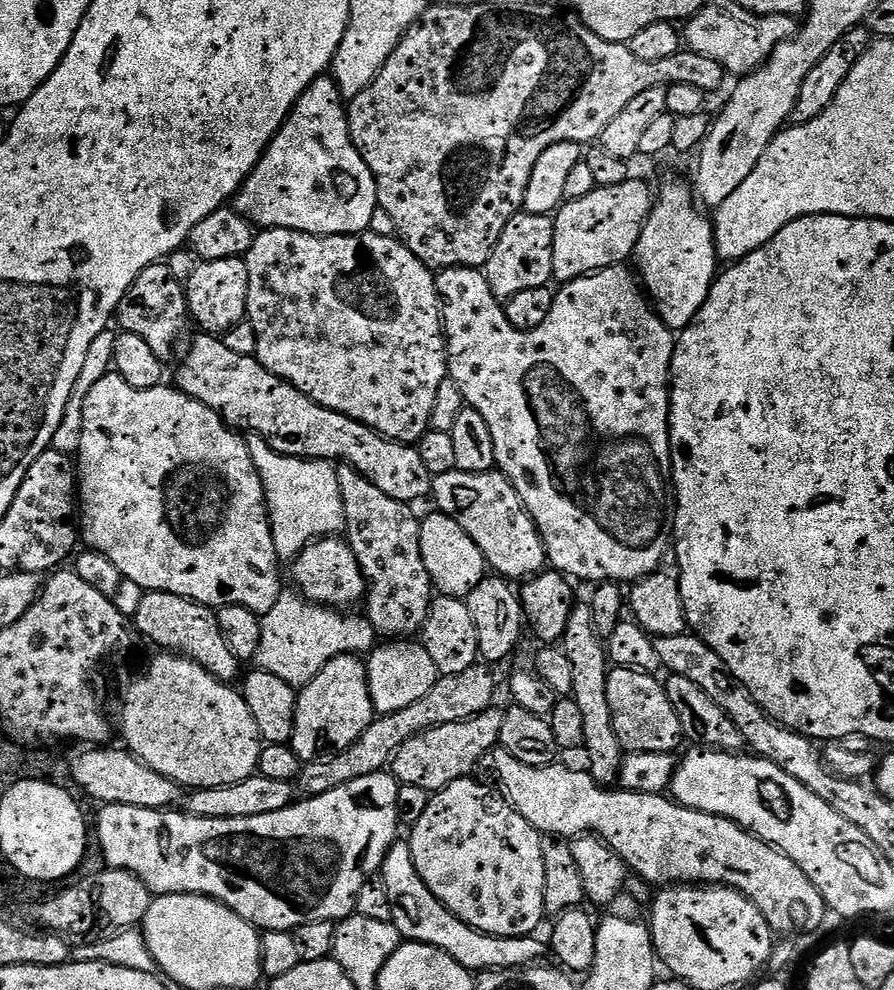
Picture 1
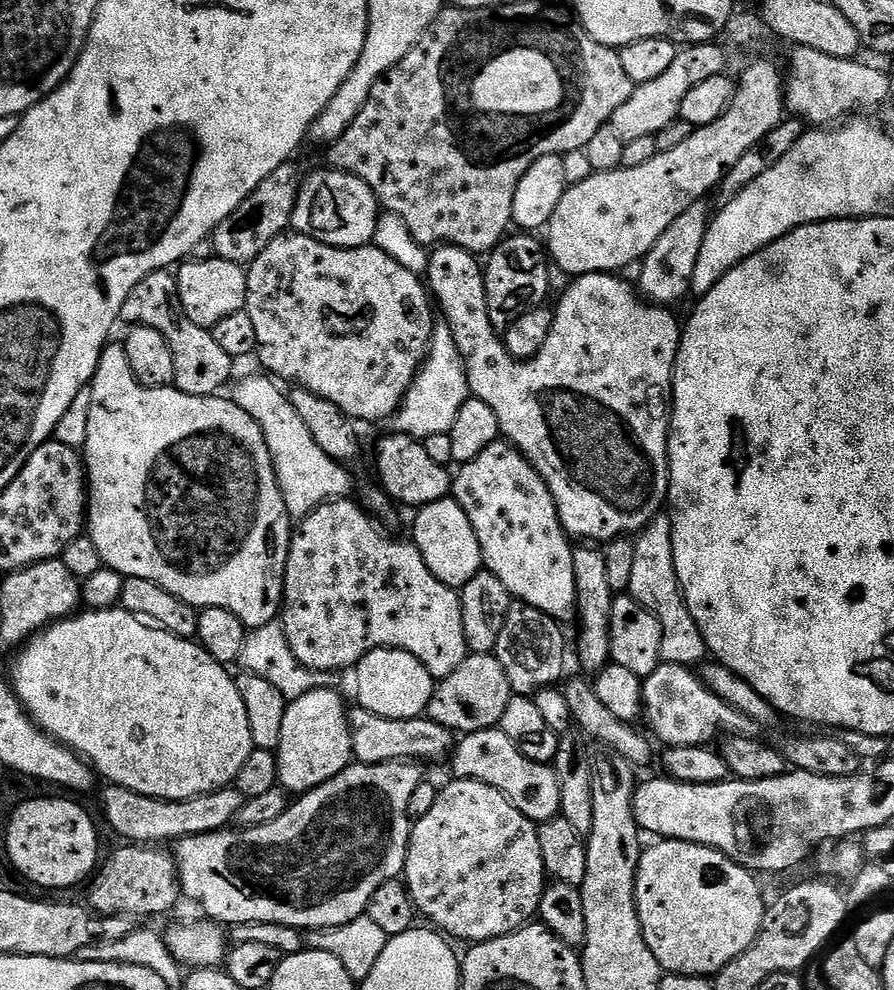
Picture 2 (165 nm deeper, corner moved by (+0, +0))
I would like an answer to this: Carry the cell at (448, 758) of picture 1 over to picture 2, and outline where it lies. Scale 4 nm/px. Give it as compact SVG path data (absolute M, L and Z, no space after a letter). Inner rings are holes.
M356 706L348 713L348 725L352 731L352 754L358 764L440 760L444 755L445 759L454 748L454 733L427 718L382 718L370 710Z

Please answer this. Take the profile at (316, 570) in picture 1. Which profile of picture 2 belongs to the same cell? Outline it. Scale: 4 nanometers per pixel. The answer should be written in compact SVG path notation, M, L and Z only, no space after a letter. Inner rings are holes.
M341 498L326 504L319 504L311 514L303 517L295 525L284 571L282 623L286 642L290 642L290 650L294 650L294 658L298 658L298 662L310 670L340 672L345 670L344 668L351 669L359 664L360 659L375 648L401 648L414 654L414 658L418 658L418 662L422 662L422 666L426 666L426 670L430 670L430 674L437 681L445 680L450 674L454 674L454 670L458 670L458 666L462 666L462 662L470 655L466 642L466 630L462 630L460 593L457 589L448 588L442 582L438 582L438 578L434 578L434 574L430 574L430 566L426 566L426 562L422 562L422 554L416 549L415 543L409 542L407 539L405 539L406 541L395 540L390 533L384 532L384 528L380 524L383 523L373 519L357 501L355 504L352 498Z

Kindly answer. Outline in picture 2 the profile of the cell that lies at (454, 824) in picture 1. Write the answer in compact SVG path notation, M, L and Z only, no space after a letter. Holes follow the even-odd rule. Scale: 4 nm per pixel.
M453 779L451 783L437 791L434 806L426 813L426 818L413 823L412 837L408 843L408 853L406 854L402 879L408 885L408 892L416 903L417 913L423 919L425 916L429 920L425 921L433 929L443 933L445 937L451 938L453 941L468 940L467 942L483 942L494 938L502 938L506 934L516 932L519 928L524 927L540 911L542 894L546 887L546 873L542 862L542 849L538 847L538 827L531 820L527 820L504 795L498 790L494 790L494 786L486 786L486 782L478 782L477 780Z

